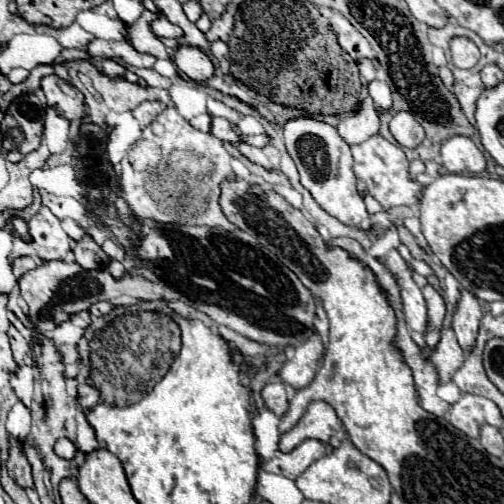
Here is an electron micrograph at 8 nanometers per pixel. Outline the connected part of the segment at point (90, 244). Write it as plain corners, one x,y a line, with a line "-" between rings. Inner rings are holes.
83,237
81,241
77,241
77,245
73,247
73,253
75,253
75,261
87,271
103,269
109,263
109,257
91,237

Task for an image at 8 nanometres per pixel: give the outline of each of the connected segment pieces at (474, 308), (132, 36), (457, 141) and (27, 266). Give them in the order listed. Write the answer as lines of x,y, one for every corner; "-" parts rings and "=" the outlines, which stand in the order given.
463,289
459,305
453,313
453,331
463,351
471,351
475,347
481,317
483,317
483,311
479,307
477,297
=
145,11
141,15
141,19
129,27
129,41
131,45
141,51
141,53
149,53
157,59
169,59
169,51
167,47
153,35
151,31
151,21
157,17
157,13
151,13
151,11
=
451,137
441,147
441,163
451,173
479,175
487,169
487,161
469,137
=
19,257
19,259
13,261
13,273
15,273
17,277
21,277
23,273
27,273
27,271
31,271
31,269
35,269
35,263
33,263
31,257

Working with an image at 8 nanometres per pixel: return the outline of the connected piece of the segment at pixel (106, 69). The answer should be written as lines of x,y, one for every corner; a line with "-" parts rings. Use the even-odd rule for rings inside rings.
101,61
101,67
103,73
107,73
107,77
123,77
125,75
125,69
121,65
117,65
115,61

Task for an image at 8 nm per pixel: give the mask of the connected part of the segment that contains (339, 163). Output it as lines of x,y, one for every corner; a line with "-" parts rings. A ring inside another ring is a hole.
297,117
283,127
287,153
295,161
301,177
301,185
313,195
321,209
325,209
331,217
339,219
345,225
361,225
369,219
365,211
363,199
355,189
355,173
353,173
353,157
349,145
341,139
335,127
321,123
311,117

